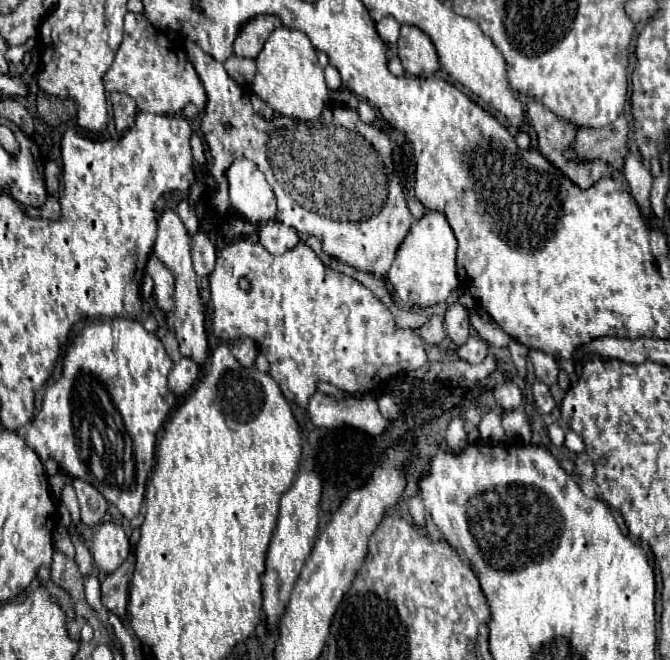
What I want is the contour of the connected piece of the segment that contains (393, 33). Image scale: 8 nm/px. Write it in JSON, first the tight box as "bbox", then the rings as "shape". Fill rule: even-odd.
{"bbox":[377,17,399,43],"shape":[[[389,17],[381,19],[377,23],[377,33],[379,37],[385,41],[385,43],[397,43],[397,37],[399,37],[399,23],[397,21],[391,21]]]}

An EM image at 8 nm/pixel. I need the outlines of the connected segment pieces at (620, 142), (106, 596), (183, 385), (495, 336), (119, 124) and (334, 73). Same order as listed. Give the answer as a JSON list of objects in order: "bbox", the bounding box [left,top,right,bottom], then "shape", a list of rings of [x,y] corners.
[{"bbox":[575,115,629,169],"shape":[[[625,115],[601,129],[579,129],[575,139],[575,153],[585,161],[605,161],[615,169],[623,169],[623,157],[627,153],[629,121]]]},{"bbox":[101,555,135,621],"shape":[[[129,555],[129,559],[107,579],[101,583],[103,591],[103,605],[121,617],[121,621],[127,617],[127,599],[129,599],[129,581],[133,577],[135,569],[135,557]]]},{"bbox":[169,357,199,397],"shape":[[[183,357],[179,363],[173,365],[169,373],[169,389],[177,397],[183,397],[197,379],[199,379],[199,365],[193,359]]]},{"bbox":[469,311,511,347],"shape":[[[471,311],[469,317],[471,317],[471,325],[481,335],[481,339],[485,339],[487,343],[491,343],[495,347],[507,347],[509,345],[511,337],[505,335],[505,331],[501,331],[501,327],[497,327],[497,323],[483,321],[475,311]]]},{"bbox":[111,93,137,133],"shape":[[[111,93],[111,105],[113,105],[113,117],[115,117],[115,127],[119,133],[125,129],[133,127],[135,113],[137,113],[137,103],[129,99],[129,95],[121,93]]]},{"bbox":[325,65,341,91],"shape":[[[333,65],[325,67],[325,79],[327,79],[327,87],[331,91],[337,91],[341,87],[341,75],[339,75],[339,71]]]}]

